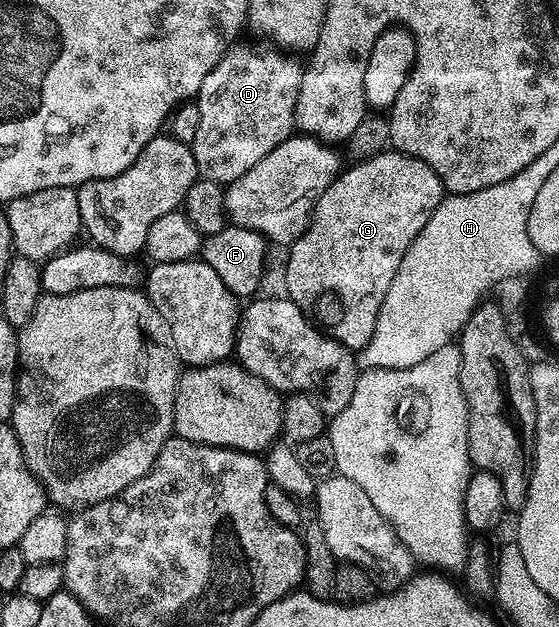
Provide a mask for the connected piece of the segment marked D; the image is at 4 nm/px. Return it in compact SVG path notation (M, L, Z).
M242 43L236 44L234 47L228 48L227 53L219 60L217 67L213 67L213 71L209 71L209 75L205 75L205 83L201 83L199 88L199 96L197 98L201 111L201 123L198 124L196 138L191 142L191 150L195 156L195 162L199 168L199 177L205 181L215 181L221 186L228 186L232 181L241 179L241 175L245 175L245 171L249 171L249 167L257 167L257 163L261 163L261 159L265 159L265 155L269 155L269 151L273 151L283 142L286 137L292 136L295 129L295 104L297 103L297 91L301 87L301 75L303 74L300 62L287 56L281 51L271 51L275 53L258 53L255 49L250 49Z

